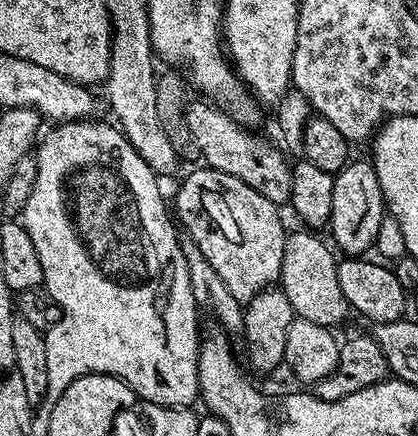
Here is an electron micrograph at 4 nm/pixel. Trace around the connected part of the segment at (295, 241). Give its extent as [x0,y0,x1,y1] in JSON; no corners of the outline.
[279,229,349,328]

